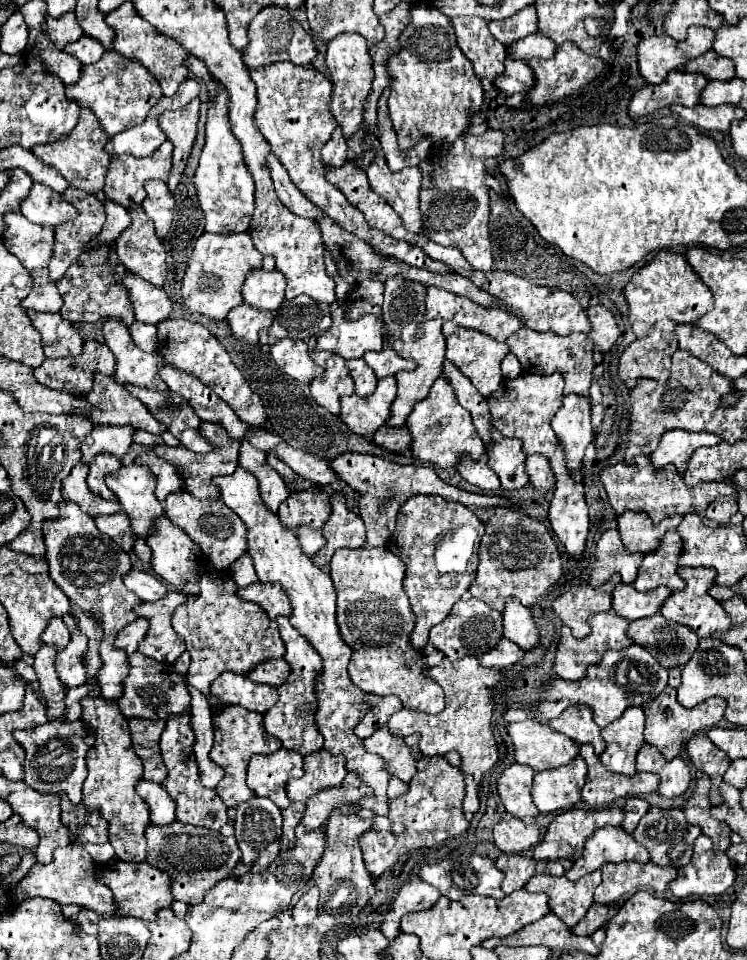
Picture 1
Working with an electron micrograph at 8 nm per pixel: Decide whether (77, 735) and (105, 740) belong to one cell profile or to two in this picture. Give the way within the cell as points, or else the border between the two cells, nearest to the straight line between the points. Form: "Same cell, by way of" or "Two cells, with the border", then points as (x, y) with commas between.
Two cells, with the border (81, 720), (93, 731), (94, 739), (93, 746), (86, 756), (87, 776), (83, 783), (82, 801)

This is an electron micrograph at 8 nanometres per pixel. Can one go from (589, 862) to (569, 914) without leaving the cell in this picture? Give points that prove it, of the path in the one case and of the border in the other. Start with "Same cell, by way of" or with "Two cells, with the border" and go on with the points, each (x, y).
Two cells, with the border (564, 875), (568, 880), (576, 881), (601, 869)

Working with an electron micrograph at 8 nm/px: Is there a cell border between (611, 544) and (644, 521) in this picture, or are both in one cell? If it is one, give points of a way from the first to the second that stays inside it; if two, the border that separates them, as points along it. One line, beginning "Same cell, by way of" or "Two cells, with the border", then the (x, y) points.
Two cells, with the border (615, 527), (618, 529), (618, 532), (620, 533), (620, 538), (622, 539), (624, 546), (629, 551), (632, 551), (633, 553), (642, 553), (644, 555)

